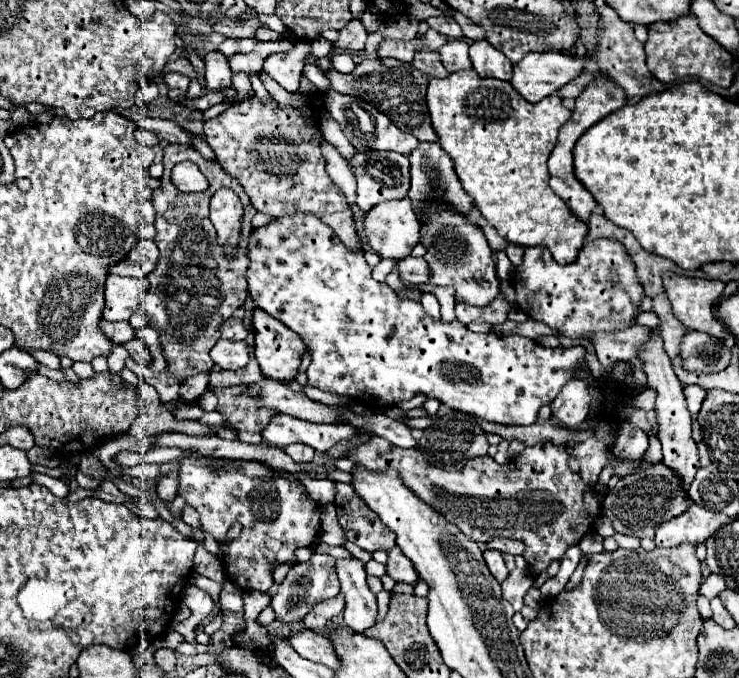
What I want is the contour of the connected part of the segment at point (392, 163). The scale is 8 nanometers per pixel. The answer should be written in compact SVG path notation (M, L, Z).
M355 151L349 159L349 167L357 177L357 199L361 211L369 211L373 205L387 199L403 199L409 191L409 159L393 151Z

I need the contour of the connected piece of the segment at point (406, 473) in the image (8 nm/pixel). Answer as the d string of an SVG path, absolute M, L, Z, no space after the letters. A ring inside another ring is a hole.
M371 437L353 447L345 457L367 471L399 471L401 481L421 501L439 511L475 543L487 543L487 539L493 537L521 539L527 545L523 557L531 575L543 573L549 561L561 559L569 545L577 545L591 529L593 517L601 511L601 503L593 495L593 489L583 483L579 473L567 467L569 457L565 447L551 443L527 447L523 455L505 465L495 463L489 455L475 457L469 459L461 471L443 471L427 463L417 447L395 447L383 437Z

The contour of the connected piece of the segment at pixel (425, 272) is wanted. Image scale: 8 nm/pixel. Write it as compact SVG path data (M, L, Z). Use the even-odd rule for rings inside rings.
M407 257L397 261L399 279L405 283L427 283L429 281L429 265L423 257Z

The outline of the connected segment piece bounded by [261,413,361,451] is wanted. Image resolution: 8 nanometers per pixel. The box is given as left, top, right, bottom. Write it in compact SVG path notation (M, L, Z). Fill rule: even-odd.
M275 413L271 423L261 431L263 439L275 447L285 447L291 443L305 443L311 445L315 451L329 451L335 443L343 439L361 437L361 431L345 425L345 423L307 423L303 419L295 419L291 415Z

